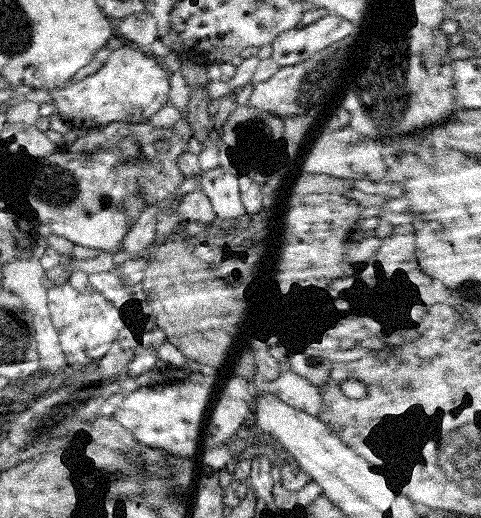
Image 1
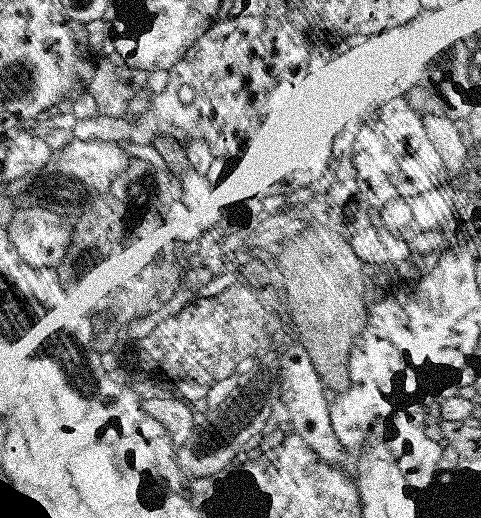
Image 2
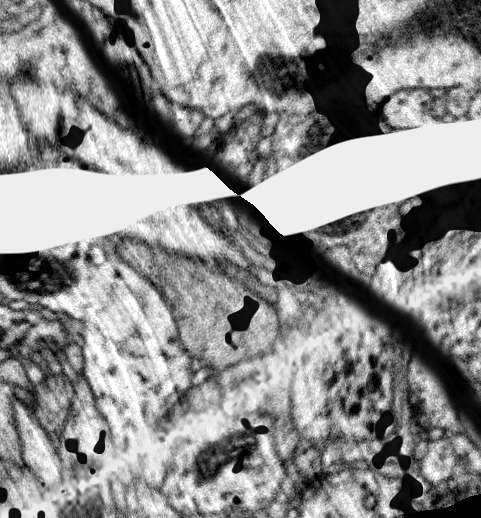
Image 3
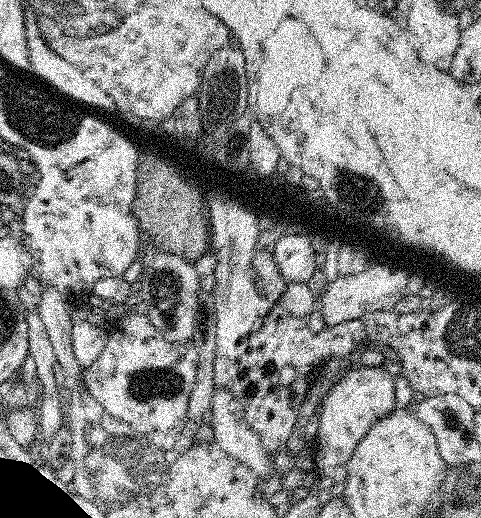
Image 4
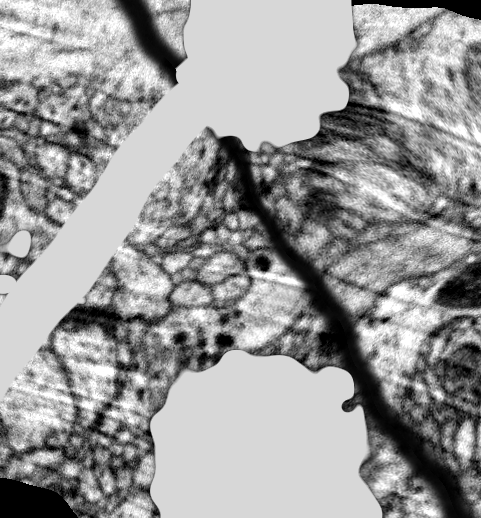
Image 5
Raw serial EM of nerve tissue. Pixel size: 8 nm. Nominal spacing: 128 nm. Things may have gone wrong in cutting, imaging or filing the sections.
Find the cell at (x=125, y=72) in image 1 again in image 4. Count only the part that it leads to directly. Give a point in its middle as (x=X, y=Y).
(x=351, y=406)

